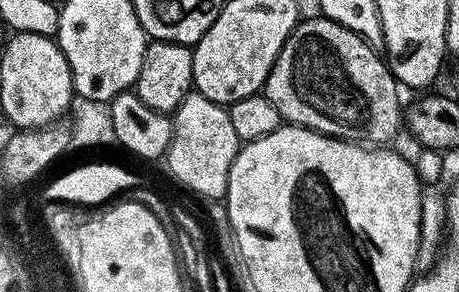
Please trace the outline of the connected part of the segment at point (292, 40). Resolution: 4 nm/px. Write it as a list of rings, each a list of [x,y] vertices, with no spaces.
[[[323,16],[316,18],[305,17],[296,23],[296,27],[292,29],[292,35],[286,40],[286,44],[282,48],[282,52],[278,52],[278,60],[274,64],[274,68],[270,72],[270,76],[264,81],[263,95],[270,100],[270,104],[274,104],[274,108],[278,108],[281,119],[285,123],[293,126],[305,126],[307,130],[317,130],[319,134],[329,134],[331,138],[343,138],[351,140],[357,144],[388,144],[392,137],[399,130],[402,130],[402,106],[400,110],[400,94],[398,83],[392,76],[388,63],[383,57],[380,58],[375,54],[377,52],[371,45],[364,41],[359,35],[355,34],[350,28],[343,27],[342,24],[336,23],[332,19]]]

